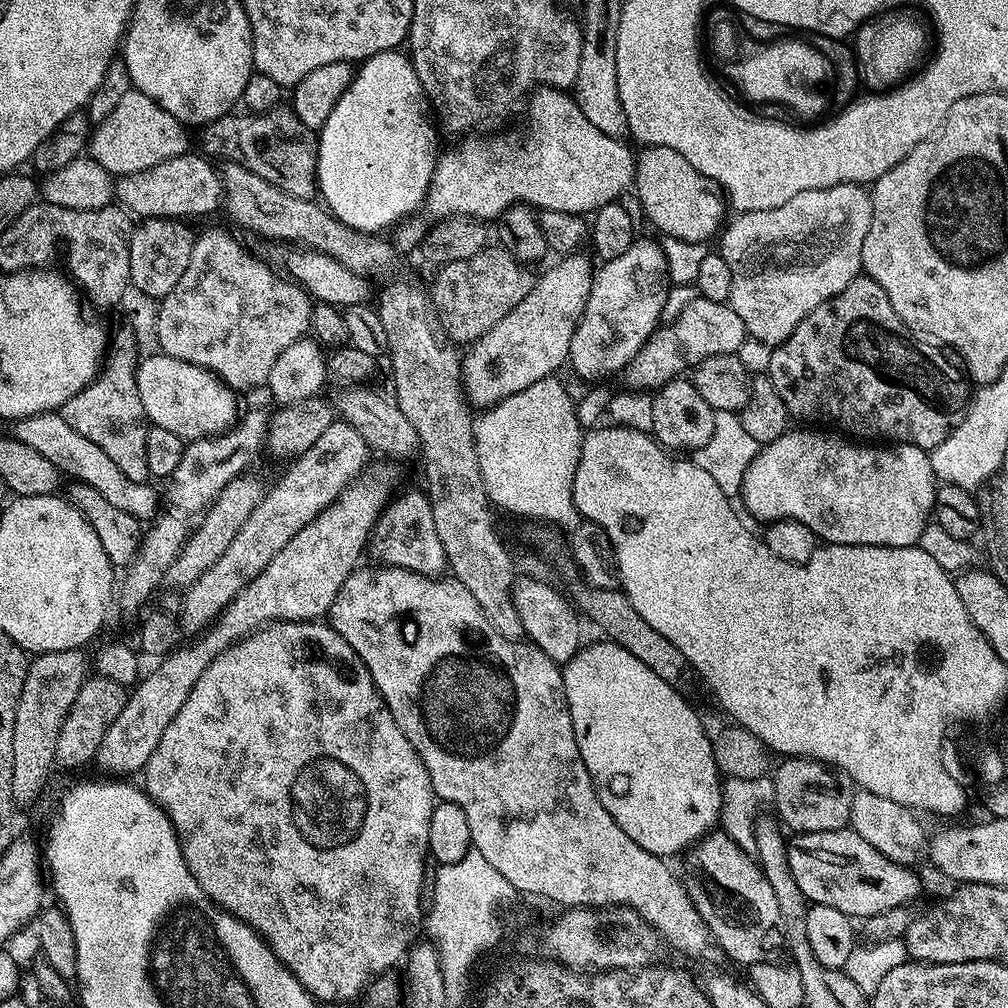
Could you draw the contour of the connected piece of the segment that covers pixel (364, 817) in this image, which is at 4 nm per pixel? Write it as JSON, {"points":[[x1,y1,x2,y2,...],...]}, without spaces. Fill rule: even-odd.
{"points":[[300,621,290,624,271,624,267,628,255,632,254,635,248,636,247,639,240,640,239,643,232,645,231,648,223,652,201,674,194,686,194,690,190,690,190,698,186,698,186,702,182,702,182,710,178,710,174,722,170,722,170,726,166,726,165,732,162,733,162,739,158,741,158,750,154,750,154,754,150,754,150,762,146,762,142,779,144,779,144,784,142,783,143,791,147,792,148,797,167,816,168,821,172,823,172,829,176,832,176,840,180,844,180,853,188,867,188,873,193,876,194,882,198,882,198,886,204,891,205,897,209,901,212,899,221,908,221,913,232,916,235,920,248,925,267,944,268,949,276,955,277,960,292,973,292,977,317,1001,323,1002,325,1000,326,1003,332,1004,335,1000,354,999,364,987,365,991,373,982,381,979,385,974,391,973,388,971,399,960,401,963,407,957,413,945,417,943,418,937,416,935,419,932,421,935,422,932,420,895,423,892,425,895,426,892,424,860,427,861,429,859,428,835,430,834,430,814,434,807,434,793,432,783,430,782,430,774,426,770,426,766,422,766,422,762,418,758,418,754,410,746,410,742,406,742,406,738,398,730,390,710,384,704,384,700,381,698,380,693,377,692,376,687,372,685,372,679,366,670,366,666,356,657,356,651,342,637,337,636,336,631,327,623]]}

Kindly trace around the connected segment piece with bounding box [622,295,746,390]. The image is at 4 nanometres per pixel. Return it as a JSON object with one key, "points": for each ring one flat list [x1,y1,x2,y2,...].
{"points":[[697,295,696,300,689,302,675,320,667,321,652,333,642,350,638,350,638,354,624,369,622,379,632,390,655,390,695,369,706,358,714,358,714,354,739,353,744,340,746,333,742,318,734,314,731,304,710,302,705,296]]}

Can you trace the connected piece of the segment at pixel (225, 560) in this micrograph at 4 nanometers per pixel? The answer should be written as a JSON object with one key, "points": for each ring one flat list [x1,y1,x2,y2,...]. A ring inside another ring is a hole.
{"points":[[340,420,333,422,326,434,322,434,322,438,306,450,306,454,291,461,284,477,265,493,258,506,254,506,250,518,246,518,242,530,234,534,234,542,226,546,226,554,222,554,222,558,218,558,218,562,214,562,214,566,210,566,210,570,183,593,184,605,178,615,183,631,203,633,217,616,221,616,225,606,250,582,254,582,266,566,270,566,274,554,284,549,286,542,290,542,298,530,312,524,322,510,335,504,342,490,346,490,363,473,360,471,367,466,368,455,370,449,362,434]]}

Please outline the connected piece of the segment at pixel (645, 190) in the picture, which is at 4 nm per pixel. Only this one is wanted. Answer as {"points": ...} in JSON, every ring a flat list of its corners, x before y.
{"points":[[648,146,642,151,637,155,634,190,647,218,665,237,698,244,713,239,721,231,728,211,719,184,694,170,686,158,670,147]]}

